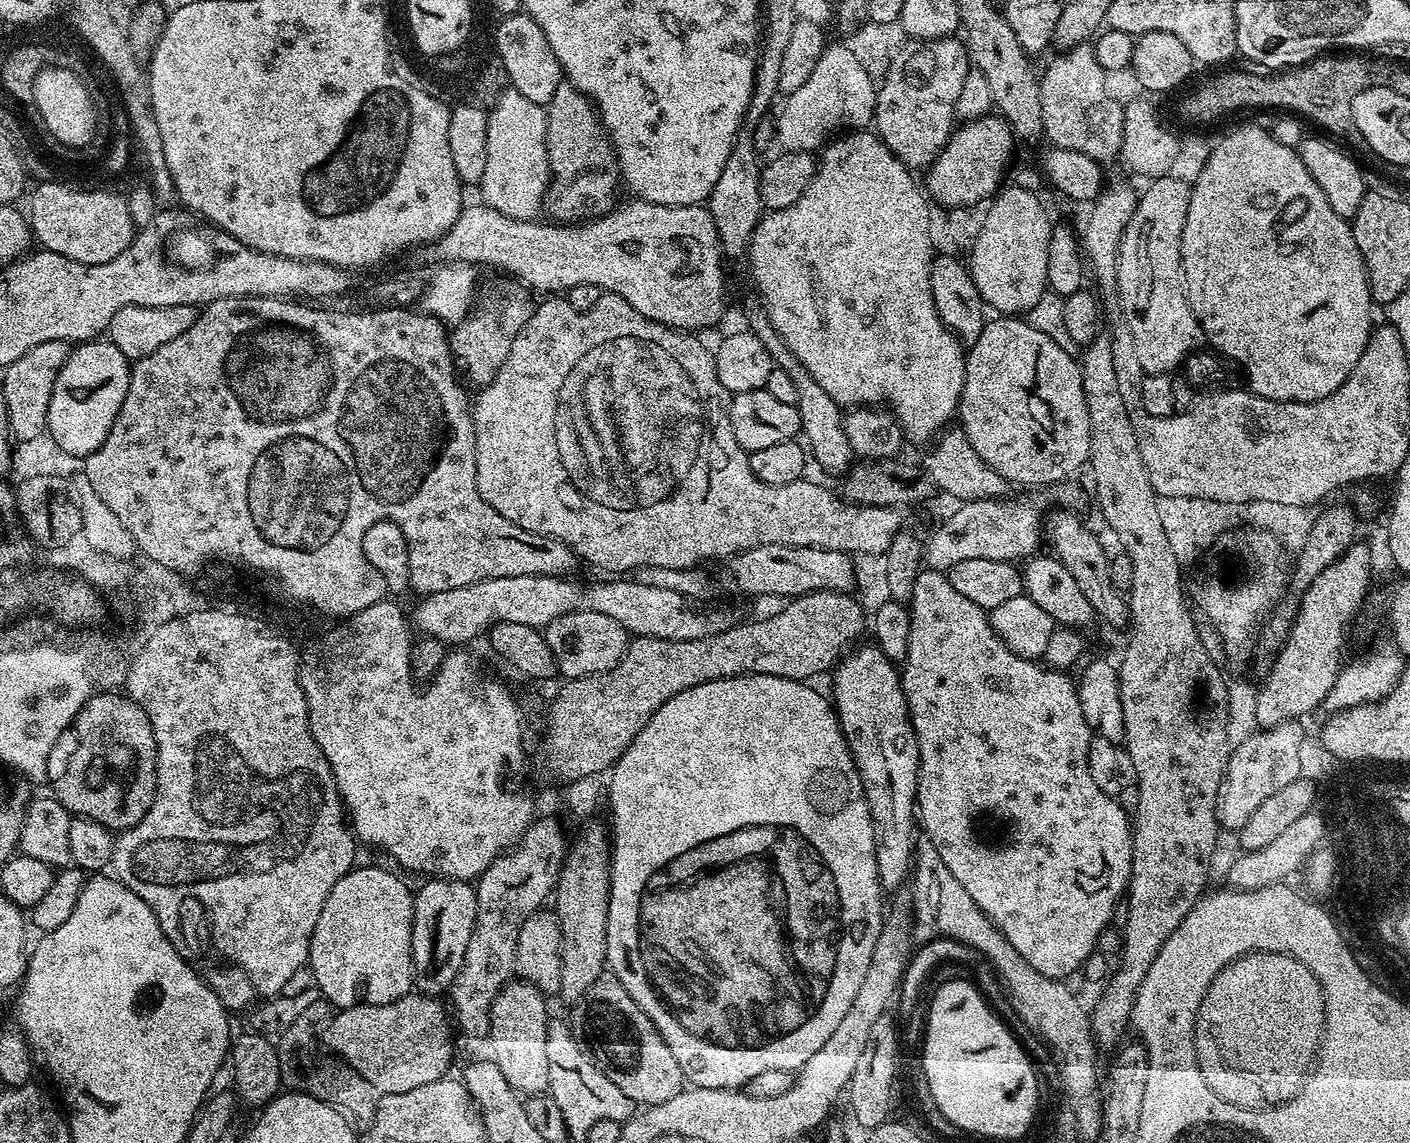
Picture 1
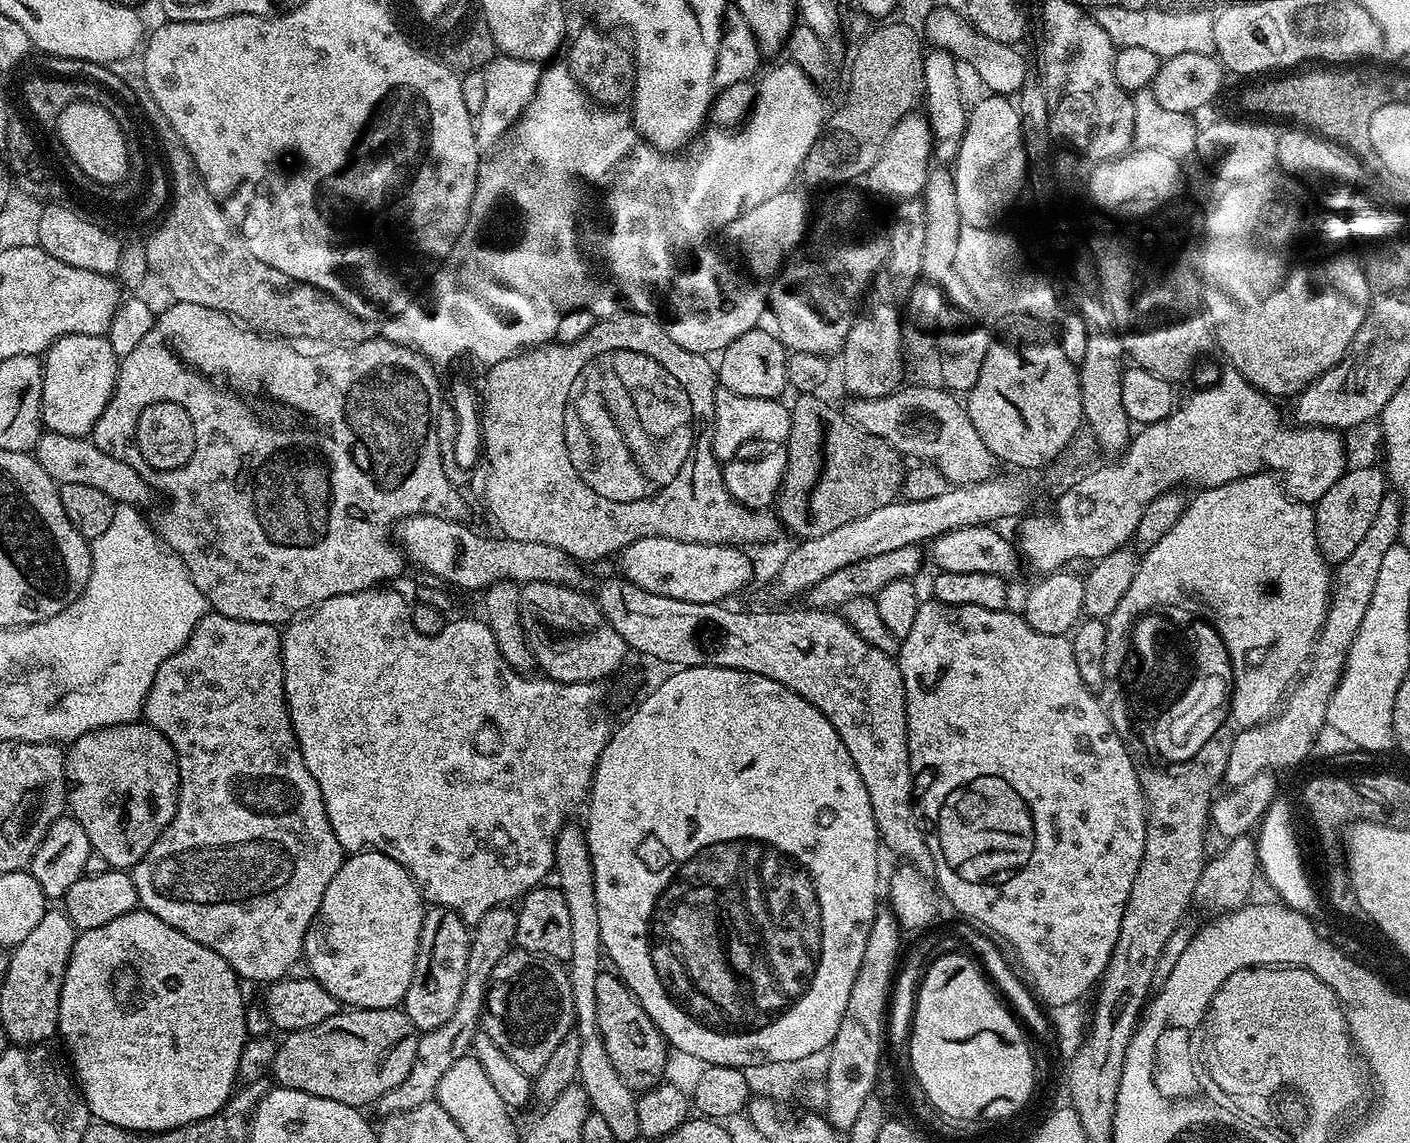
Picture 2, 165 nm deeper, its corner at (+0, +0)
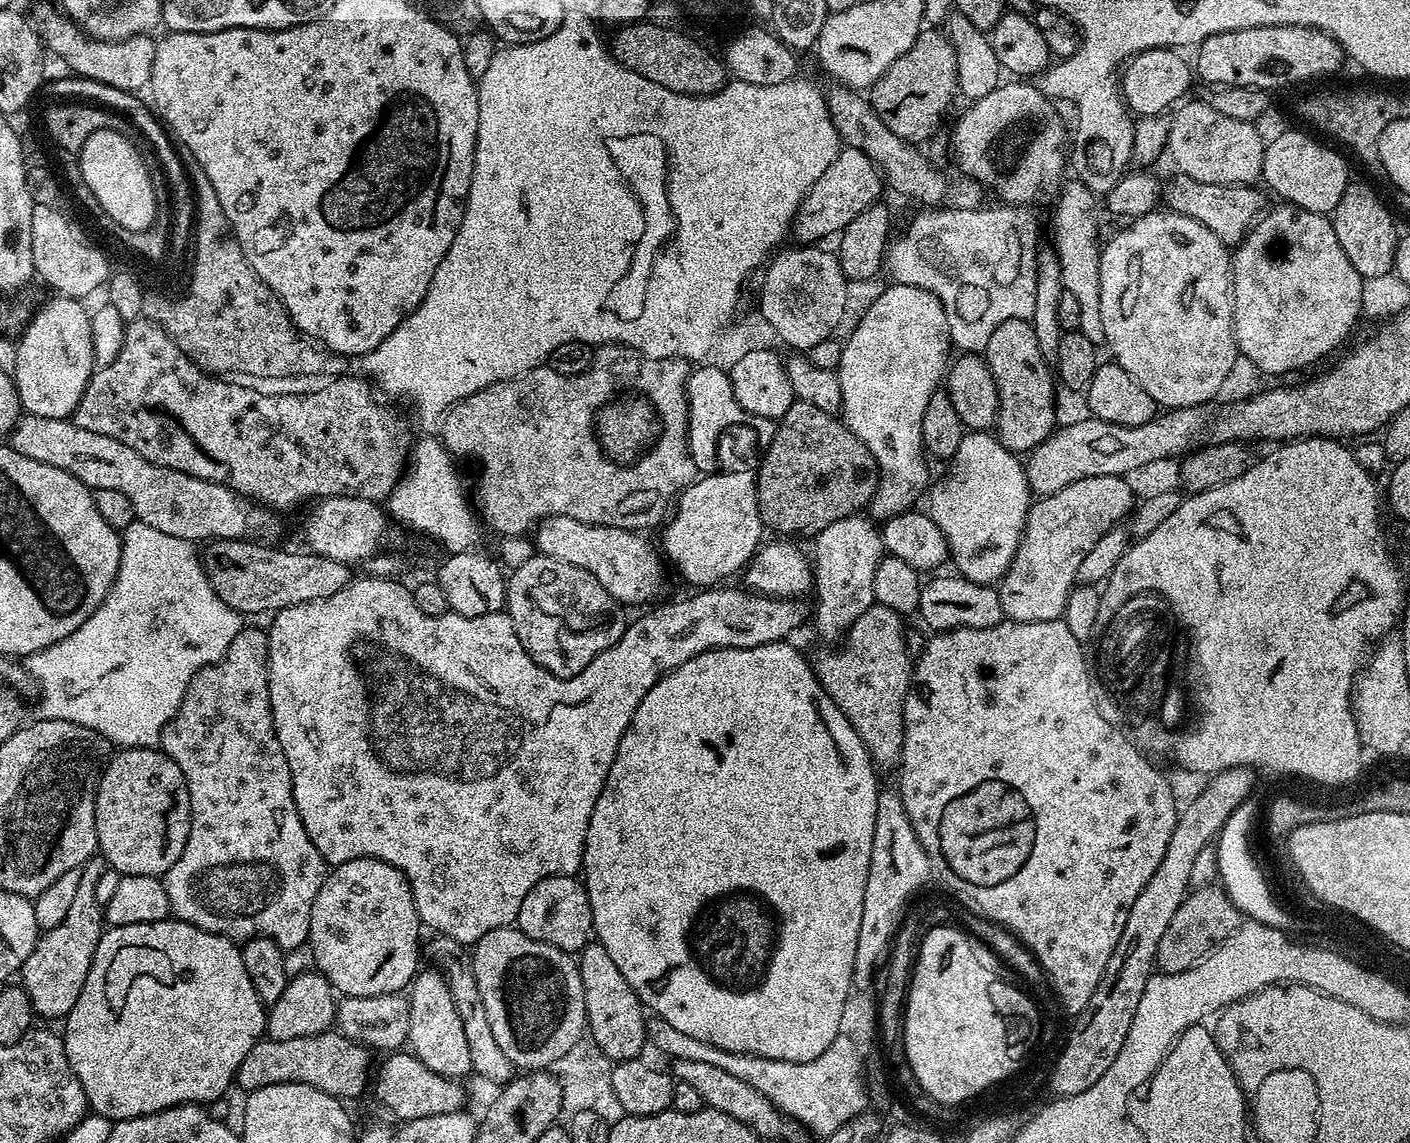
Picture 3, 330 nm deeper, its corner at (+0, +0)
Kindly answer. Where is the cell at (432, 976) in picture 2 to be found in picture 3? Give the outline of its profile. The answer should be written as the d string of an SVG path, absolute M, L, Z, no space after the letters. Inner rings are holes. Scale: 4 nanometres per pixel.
M417 971L416 979L412 981L406 996L409 1004L407 1043L412 1055L417 1056L430 1070L434 1070L434 1074L460 1080L472 1072L470 1046L466 1046L466 1030L462 1030L462 1018L458 1018L458 1006L454 1006L454 998L443 972L424 971Z

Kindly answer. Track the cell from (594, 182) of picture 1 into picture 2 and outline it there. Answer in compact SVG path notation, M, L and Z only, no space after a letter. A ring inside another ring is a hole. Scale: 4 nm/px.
M584 28L574 36L566 48L566 63L580 89L588 95L589 100L605 108L623 105L623 100L625 103L631 97L632 87L636 85L636 62L631 51L617 46L607 31L599 32L596 28Z

